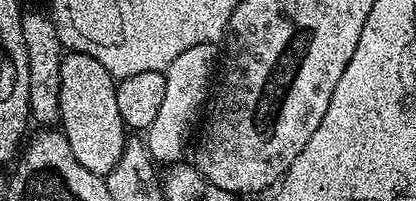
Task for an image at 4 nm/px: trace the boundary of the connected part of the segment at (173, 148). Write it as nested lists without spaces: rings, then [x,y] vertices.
[[[200,44],[191,46],[191,50],[183,50],[183,54],[179,54],[179,58],[175,58],[175,62],[171,62],[171,66],[165,68],[167,91],[165,91],[165,97],[161,103],[159,114],[155,117],[155,122],[151,122],[151,126],[143,136],[146,146],[149,147],[149,153],[153,155],[154,161],[158,165],[168,166],[178,163],[184,157],[181,156],[184,152],[186,155],[185,139],[188,138],[193,123],[195,123],[195,128],[198,121],[202,119],[203,109],[211,96],[209,79],[212,76],[214,79],[215,65],[218,60],[219,48],[217,44]]]

